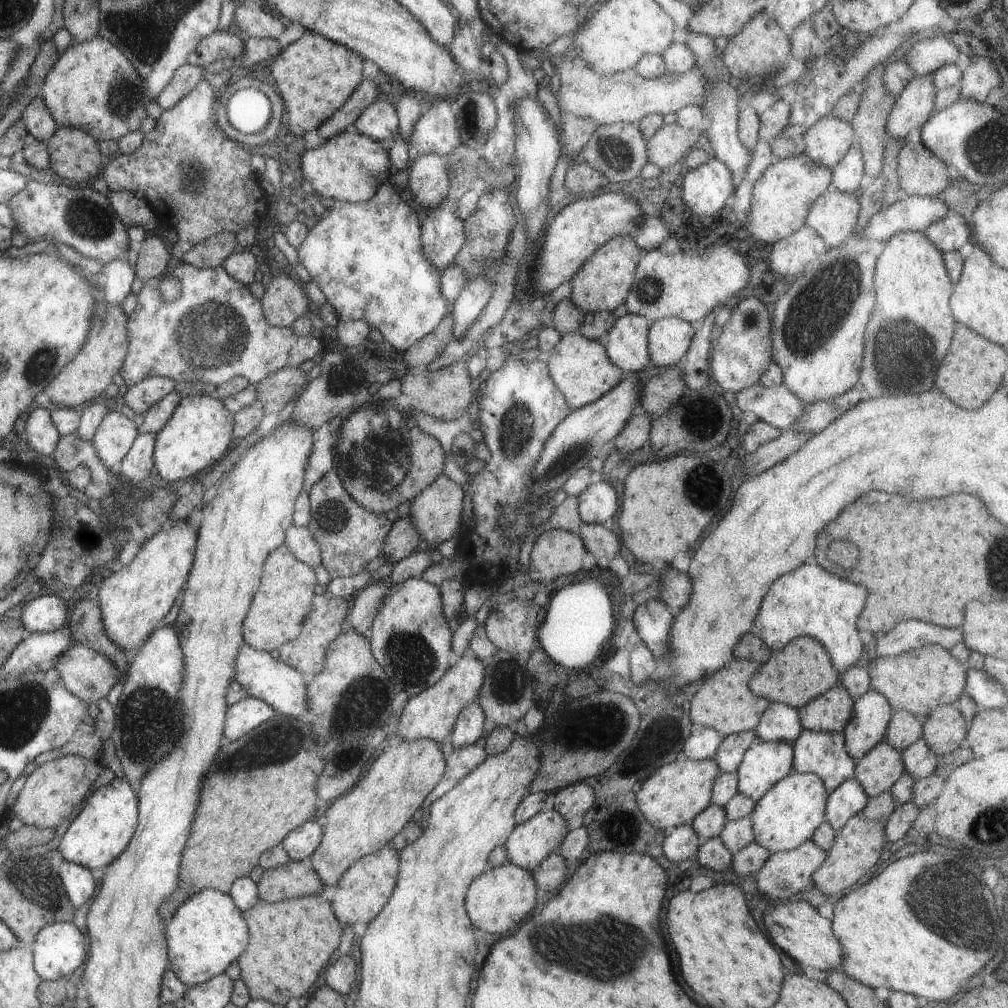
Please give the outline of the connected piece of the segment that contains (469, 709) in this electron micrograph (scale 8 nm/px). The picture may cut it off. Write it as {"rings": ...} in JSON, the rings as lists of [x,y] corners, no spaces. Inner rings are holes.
{"rings":[[[476,700],[462,709],[458,720],[455,722],[449,740],[453,746],[461,747],[474,744],[484,732],[485,714],[480,703]]]}

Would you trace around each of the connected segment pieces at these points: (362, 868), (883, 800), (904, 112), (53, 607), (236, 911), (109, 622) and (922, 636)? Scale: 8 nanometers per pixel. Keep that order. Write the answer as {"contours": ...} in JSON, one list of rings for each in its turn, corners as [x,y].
{"contours":[[[[388,845],[380,850],[365,856],[355,862],[336,885],[336,895],[332,900],[331,907],[338,920],[344,925],[353,925],[355,922],[369,924],[374,920],[382,908],[386,906],[393,893],[399,868],[398,852]]],[[[888,790],[875,797],[869,797],[866,806],[854,815],[839,831],[832,846],[827,850],[826,860],[813,872],[812,881],[816,888],[824,894],[838,894],[852,884],[856,884],[862,876],[866,876],[880,860],[885,843],[885,825],[888,817],[896,808],[893,794]]],[[[916,75],[895,100],[886,123],[888,139],[906,140],[913,131],[918,131],[935,111],[937,90],[933,78]]],[[[39,595],[22,604],[20,618],[27,633],[49,633],[67,625],[67,603],[54,595]]],[[[238,877],[229,894],[210,887],[192,895],[165,923],[167,957],[172,972],[189,988],[225,972],[246,950],[250,938],[243,911],[259,899],[257,883]]],[[[167,522],[154,536],[148,538],[140,548],[140,552],[128,566],[122,567],[118,572],[111,573],[100,584],[99,596],[101,600],[101,613],[103,630],[128,655],[133,655],[148,640],[148,637],[167,619],[167,612],[176,602],[185,586],[186,576],[194,558],[194,544],[197,536],[192,534],[191,526],[185,522]]],[[[904,620],[894,626],[888,634],[877,636],[876,659],[894,656],[924,645],[938,644],[942,648],[952,648],[962,642],[962,632],[942,626],[924,624],[918,620]]]]}

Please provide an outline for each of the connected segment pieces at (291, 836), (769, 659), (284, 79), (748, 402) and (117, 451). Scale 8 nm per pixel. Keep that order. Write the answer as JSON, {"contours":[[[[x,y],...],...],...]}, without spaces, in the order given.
{"contours":[[[[317,818],[306,821],[286,835],[281,842],[282,848],[292,861],[308,859],[320,844],[323,830],[324,827]]],[[[750,632],[734,647],[733,655],[736,659],[761,664],[758,672],[749,680],[749,687],[756,696],[767,698],[772,703],[784,703],[799,709],[840,684],[840,674],[833,667],[826,649],[811,636],[795,638],[780,650],[773,651],[758,635]]],[[[304,32],[300,40],[292,42],[279,52],[271,65],[271,74],[280,88],[280,96],[286,104],[284,120],[296,136],[304,136],[310,130],[325,123],[363,81],[362,60],[352,50],[334,44],[315,32]]],[[[759,382],[735,393],[735,403],[743,412],[756,414],[759,420],[786,431],[803,412],[804,404],[780,384],[766,388]]],[[[113,409],[108,411],[96,427],[91,443],[96,449],[97,457],[112,469],[126,456],[139,433],[133,420],[121,410]]]]}

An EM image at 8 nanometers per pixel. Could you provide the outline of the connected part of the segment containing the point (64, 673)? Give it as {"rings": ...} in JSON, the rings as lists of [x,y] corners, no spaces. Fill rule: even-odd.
{"rings":[[[72,643],[53,666],[66,690],[88,704],[106,698],[117,683],[115,666],[104,655],[80,643]]]}

